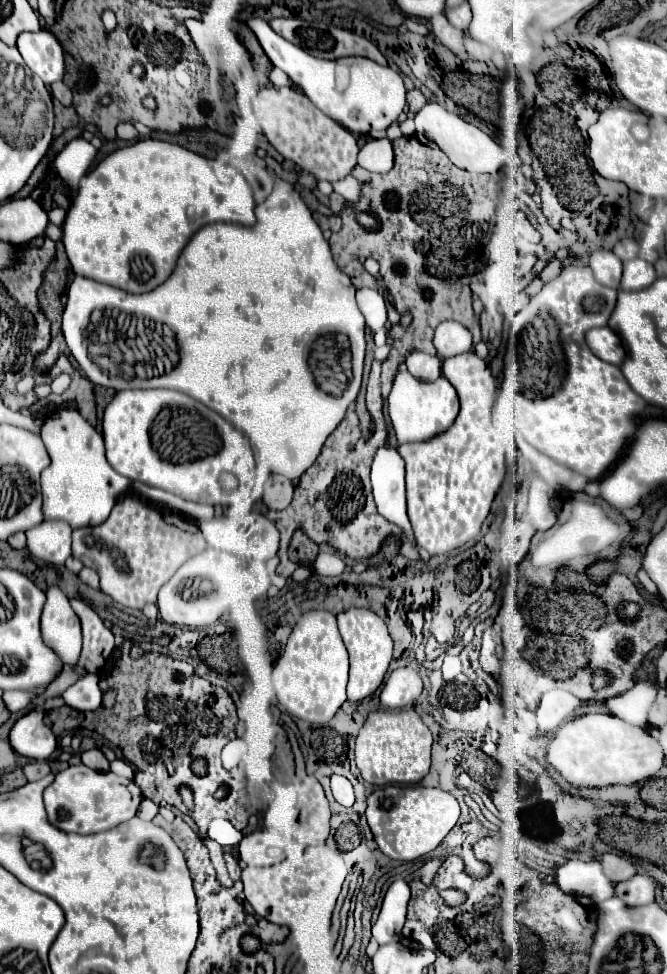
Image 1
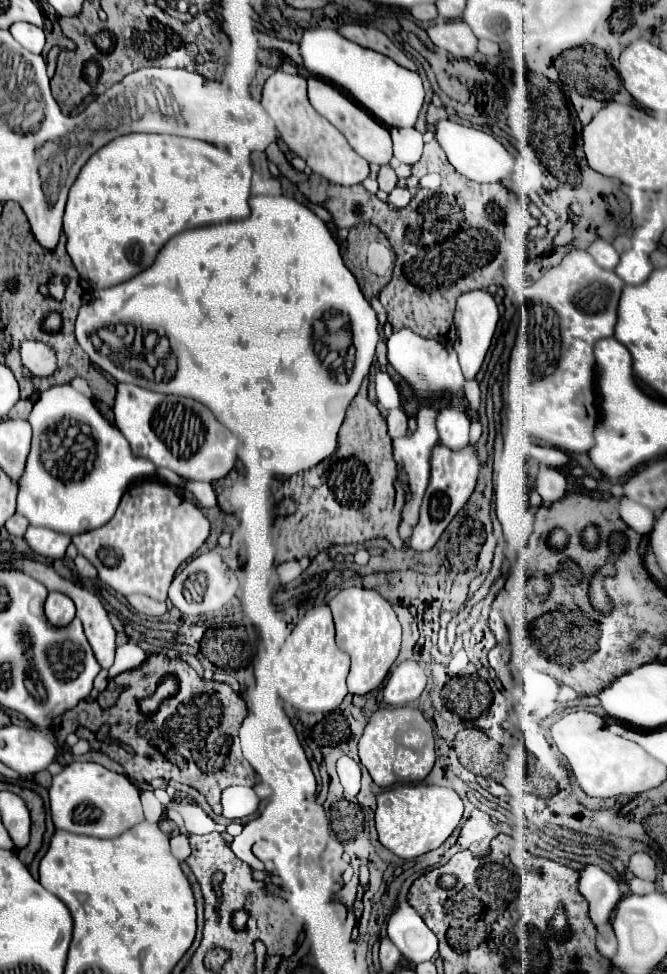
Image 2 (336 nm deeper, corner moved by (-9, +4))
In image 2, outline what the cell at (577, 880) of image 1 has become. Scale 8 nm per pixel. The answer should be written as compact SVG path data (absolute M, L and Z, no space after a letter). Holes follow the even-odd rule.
M585 866L579 878L579 892L589 902L589 916L593 924L605 924L621 898L619 882L597 866Z

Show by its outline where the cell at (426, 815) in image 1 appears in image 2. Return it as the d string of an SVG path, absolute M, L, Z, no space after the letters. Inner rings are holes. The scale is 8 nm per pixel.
M401 784L377 794L375 822L379 842L395 856L411 860L439 848L457 828L463 816L463 802L451 788L427 784Z

